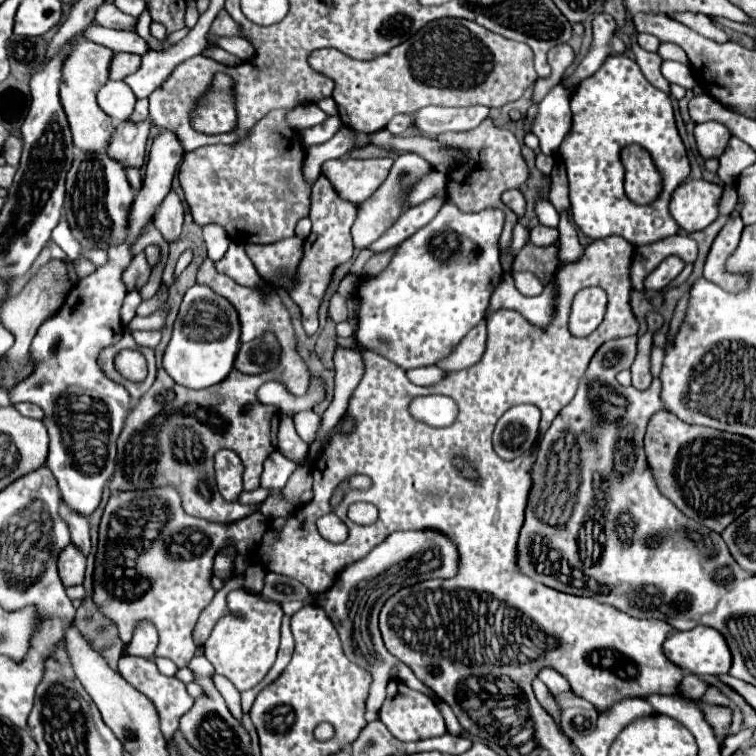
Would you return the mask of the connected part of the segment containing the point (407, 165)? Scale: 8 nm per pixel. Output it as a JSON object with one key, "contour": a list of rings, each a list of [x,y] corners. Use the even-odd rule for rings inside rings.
{"contour":[[[402,153],[392,169],[390,175],[386,177],[386,181],[380,185],[380,189],[360,205],[358,209],[358,219],[352,225],[352,237],[354,237],[354,245],[356,249],[366,249],[368,245],[372,245],[404,211],[402,207],[402,199],[406,199],[406,191],[410,191],[410,187],[414,187],[414,183],[418,183],[418,179],[422,179],[422,175],[426,175],[426,171],[434,171],[430,167],[430,163],[426,163],[420,155],[416,153]]]}

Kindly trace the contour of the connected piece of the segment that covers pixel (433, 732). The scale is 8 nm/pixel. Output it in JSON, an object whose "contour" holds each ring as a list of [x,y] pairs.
{"contour":[[[398,679],[388,683],[388,695],[382,705],[382,723],[386,723],[390,733],[400,741],[420,741],[446,732],[444,717],[433,701],[424,694],[409,689]]]}

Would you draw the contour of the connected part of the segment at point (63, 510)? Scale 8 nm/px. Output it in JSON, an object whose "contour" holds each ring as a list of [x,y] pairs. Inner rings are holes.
{"contour":[[[64,503],[60,505],[60,517],[68,523],[70,533],[72,533],[72,543],[74,547],[78,547],[78,551],[82,551],[82,555],[90,553],[90,527],[88,527],[88,519],[70,511]]]}

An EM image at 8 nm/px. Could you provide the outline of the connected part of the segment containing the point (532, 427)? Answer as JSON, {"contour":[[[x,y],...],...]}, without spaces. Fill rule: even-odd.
{"contour":[[[516,405],[508,409],[498,419],[492,435],[496,455],[504,461],[510,461],[526,453],[528,445],[532,449],[538,439],[538,423],[540,411],[534,405]]]}

